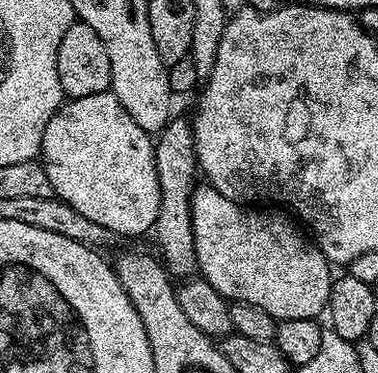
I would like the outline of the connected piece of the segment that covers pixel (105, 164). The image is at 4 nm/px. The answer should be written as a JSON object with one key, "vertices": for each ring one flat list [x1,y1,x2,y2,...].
{"vertices":[[111,90,61,103,54,117,50,117,50,125,46,125,40,155,46,177,50,177,50,185,54,185,55,198,70,205,70,209,82,213,82,217,90,217,94,225,102,225,116,237,144,235,147,231,149,234,155,228,160,208,160,186,154,139,149,132,134,125,134,117,122,109]]}

